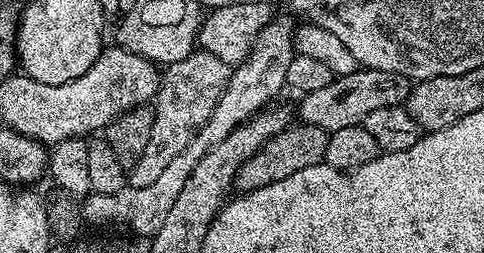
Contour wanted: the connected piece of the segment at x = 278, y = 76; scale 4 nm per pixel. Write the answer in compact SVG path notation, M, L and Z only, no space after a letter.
M270 21L264 26L255 39L255 49L251 57L244 64L238 65L232 71L229 86L223 92L219 104L215 104L215 112L201 126L201 129L193 135L183 149L171 160L167 160L167 168L159 172L159 176L153 183L147 184L147 188L135 188L126 185L125 189L110 194L90 193L83 202L83 218L86 223L94 222L97 226L126 226L134 230L137 236L152 236L157 229L167 220L167 212L175 205L175 199L187 184L187 176L199 164L199 160L219 140L223 140L229 133L253 115L264 110L266 105L274 101L273 98L280 90L286 89L285 77L287 76L287 64L291 64L295 53L293 48L294 23Z

